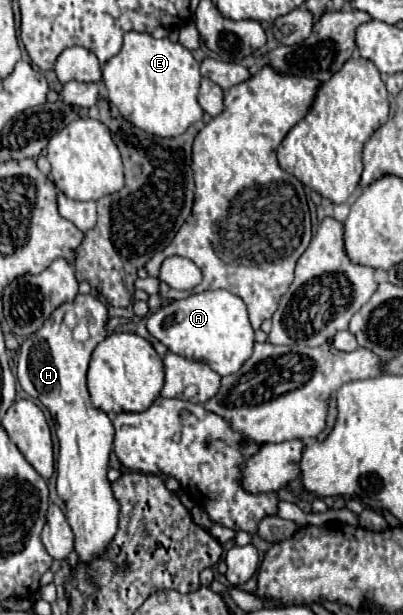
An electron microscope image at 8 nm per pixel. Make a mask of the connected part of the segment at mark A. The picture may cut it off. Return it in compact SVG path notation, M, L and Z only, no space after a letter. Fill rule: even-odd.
M207 290L207 292L193 294L185 300L169 302L169 306L159 308L155 314L151 314L147 318L147 330L151 332L153 338L163 342L171 352L175 352L183 358L189 358L189 360L203 360L219 376L237 372L253 352L253 328L251 328L249 316L247 316L247 306L243 304L243 300L239 300L239 296L235 296L227 290Z

